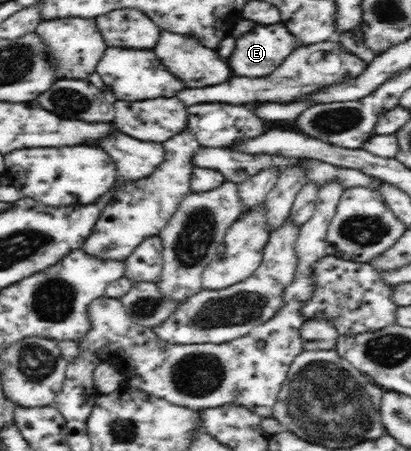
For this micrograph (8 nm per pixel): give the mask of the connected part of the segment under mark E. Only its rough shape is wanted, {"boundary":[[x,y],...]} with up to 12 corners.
{"boundary":[[283,22],[236,38],[231,71],[265,77],[298,47]]}

